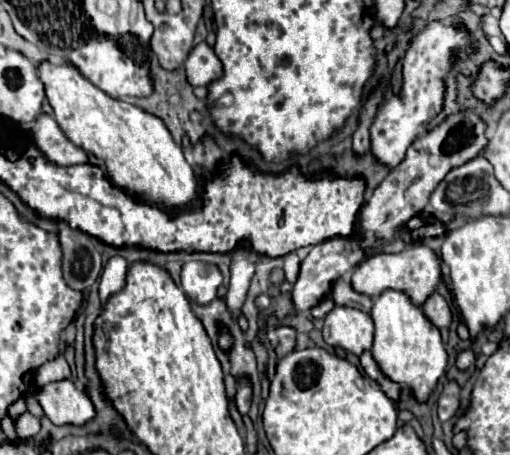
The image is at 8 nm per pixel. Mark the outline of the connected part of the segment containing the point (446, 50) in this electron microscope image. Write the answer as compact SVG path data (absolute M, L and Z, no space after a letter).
M443 20L427 22L425 28L409 40L409 48L403 56L403 86L399 94L393 94L379 106L371 124L371 152L387 166L397 166L413 140L423 134L429 122L443 110L445 100L445 76L453 70L457 60L475 54L475 38L463 24L445 24Z

